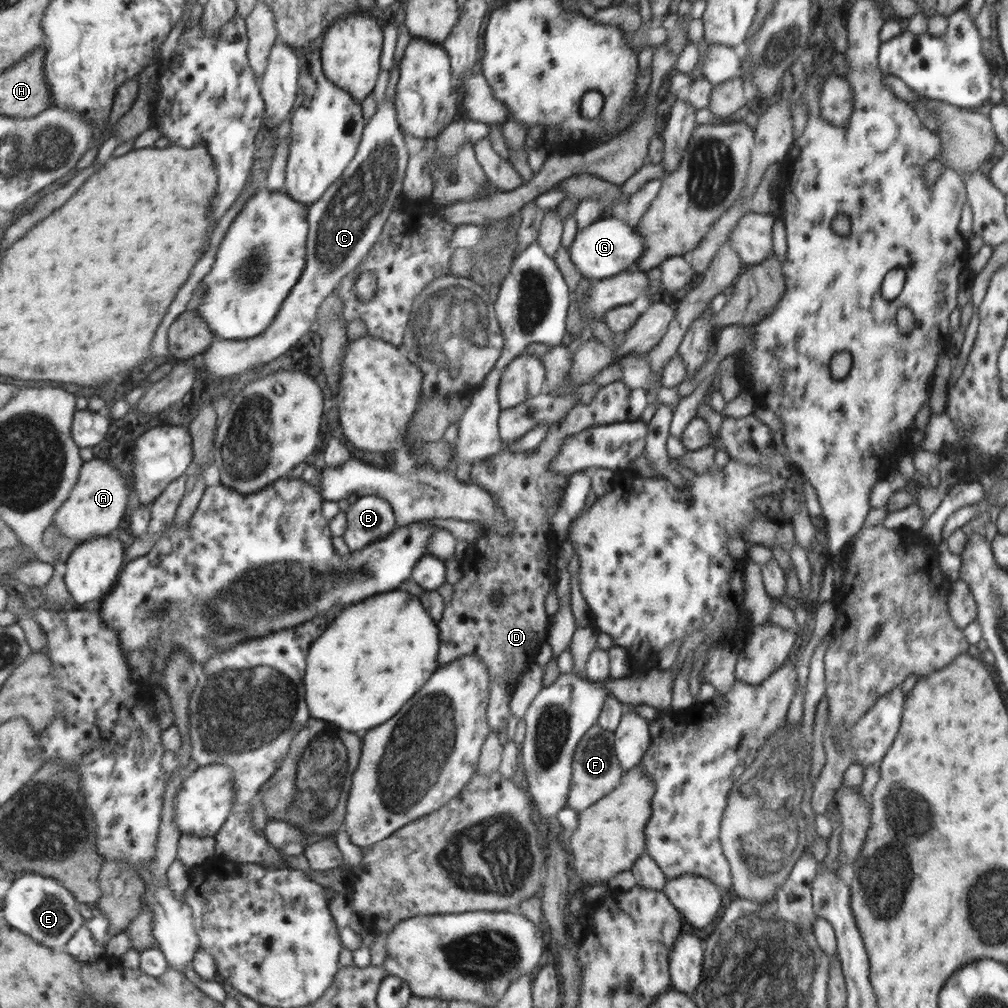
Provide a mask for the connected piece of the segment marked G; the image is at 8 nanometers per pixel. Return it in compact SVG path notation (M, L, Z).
M614 217L600 218L585 228L577 229L575 238L569 246L569 258L580 276L593 281L617 276L627 272L638 262L645 251L645 239L638 234L635 226Z

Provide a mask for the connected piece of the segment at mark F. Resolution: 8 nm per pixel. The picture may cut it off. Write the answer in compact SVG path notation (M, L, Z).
M597 724L592 729L587 729L573 751L571 761L571 779L569 779L569 791L567 791L566 808L577 813L589 808L595 802L611 792L621 776L623 776L622 763L615 754L615 730L603 730Z

